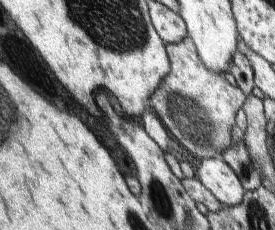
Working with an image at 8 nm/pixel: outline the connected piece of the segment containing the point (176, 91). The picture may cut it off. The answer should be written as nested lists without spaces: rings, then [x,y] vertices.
[[[185,37],[182,43],[166,45],[166,51],[170,71],[150,96],[149,107],[154,109],[171,138],[195,156],[195,163],[201,159],[221,158],[222,152],[232,146],[231,130],[248,96],[238,86],[230,84],[223,73],[205,66],[191,37]]]

